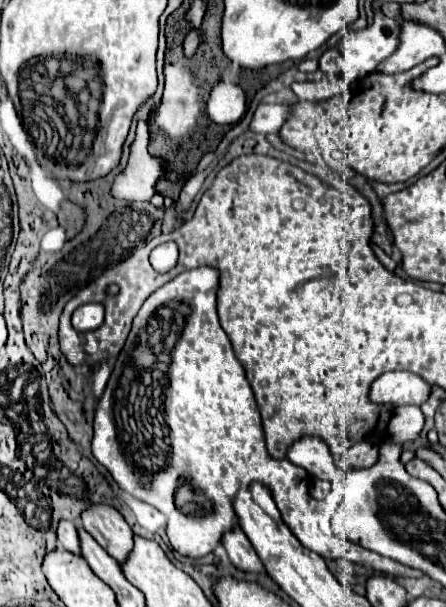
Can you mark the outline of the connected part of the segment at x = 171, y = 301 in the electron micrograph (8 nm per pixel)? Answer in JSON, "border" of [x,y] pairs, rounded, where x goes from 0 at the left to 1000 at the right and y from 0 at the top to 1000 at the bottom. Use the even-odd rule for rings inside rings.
{"border":[[[446,438],[406,448],[325,494],[321,507],[307,514],[298,527],[280,570],[262,586],[249,623],[213,672],[209,751],[217,755],[217,761],[226,761],[249,778],[253,791],[271,807],[289,811],[294,817],[330,830],[343,830],[352,840],[374,847],[374,886],[406,916],[446,919],[478,909],[482,896],[496,893],[496,876],[536,867],[531,850],[518,837],[527,811],[549,804],[558,794],[576,794],[608,804],[608,814],[621,827],[621,837],[639,863],[675,890],[675,896],[688,896],[688,903],[702,903],[702,909],[720,913],[724,919],[751,923],[778,919],[783,926],[832,932],[836,939],[881,952],[948,949],[944,939],[917,936],[908,929],[895,929],[890,923],[863,919],[845,909],[800,900],[796,893],[778,893],[751,883],[738,863],[720,863],[724,830],[706,824],[693,811],[697,784],[679,771],[652,764],[643,755],[635,758],[608,755],[608,748],[594,738],[585,682],[572,666],[567,643],[487,524],[482,507],[487,474],[491,474],[491,445],[473,438]],[[334,728],[379,728],[383,738],[374,748],[357,748],[348,738],[334,738],[339,735]]]}

